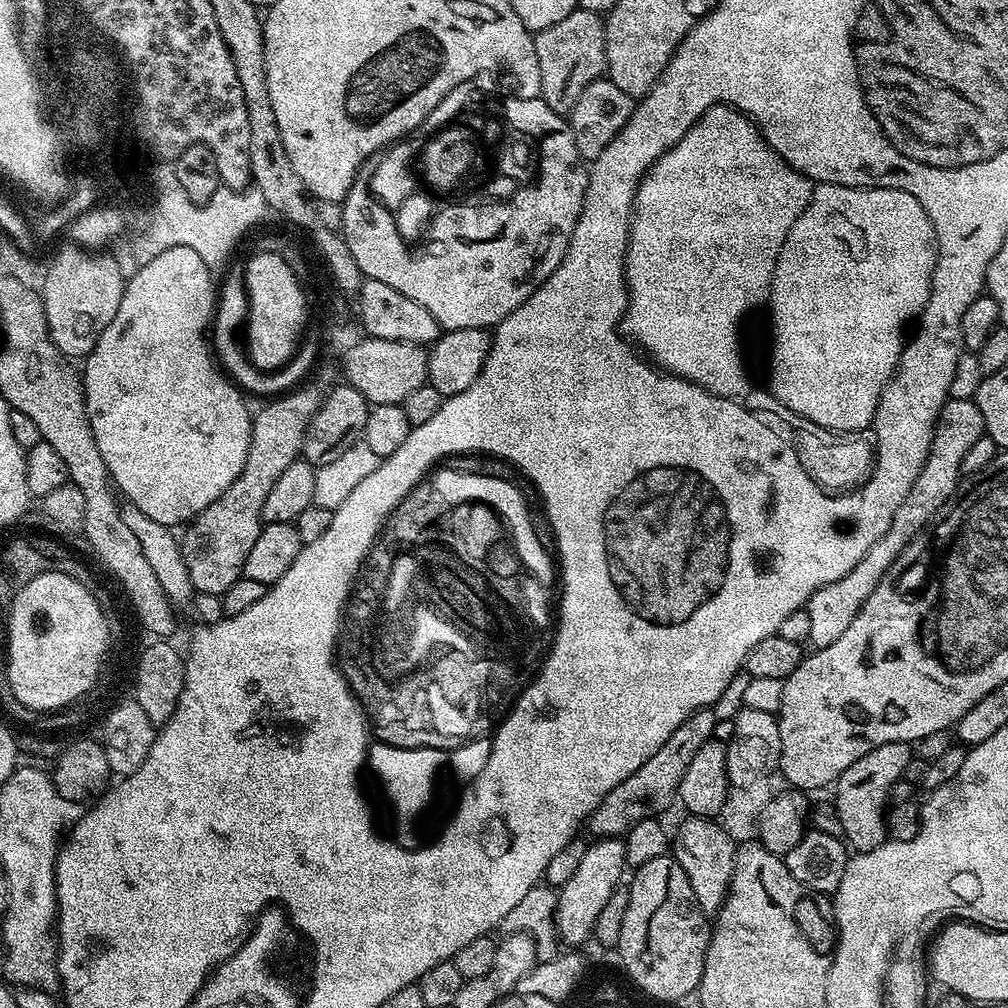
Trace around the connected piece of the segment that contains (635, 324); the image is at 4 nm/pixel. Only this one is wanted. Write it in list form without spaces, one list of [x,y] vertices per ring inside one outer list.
[[[731,104],[712,105],[710,110],[706,110],[706,114],[702,114],[702,118],[698,118],[698,122],[694,122],[694,126],[690,126],[690,130],[686,130],[686,134],[679,142],[670,150],[663,152],[653,162],[652,167],[641,178],[640,184],[636,188],[632,233],[628,235],[628,255],[624,257],[624,276],[628,280],[628,310],[624,314],[622,324],[623,327],[628,327],[627,335],[665,373],[681,376],[683,380],[694,382],[714,396],[729,398],[747,396],[749,392],[753,391],[754,384],[752,384],[751,374],[748,373],[748,356],[744,353],[744,319],[759,304],[761,307],[765,303],[768,287],[772,284],[774,266],[778,262],[778,254],[782,250],[782,242],[786,242],[786,234],[790,234],[790,226],[794,226],[794,222],[798,222],[802,210],[806,210],[812,197],[813,187],[813,181],[790,167],[765,142],[764,137],[760,134],[760,129],[744,113],[733,108]]]

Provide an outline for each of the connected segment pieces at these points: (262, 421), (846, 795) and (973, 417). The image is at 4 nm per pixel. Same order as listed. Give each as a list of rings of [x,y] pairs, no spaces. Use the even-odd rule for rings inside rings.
[[[320,380],[309,388],[304,387],[269,399],[269,404],[252,416],[250,446],[242,474],[238,474],[228,489],[183,529],[180,549],[186,558],[186,570],[190,570],[190,582],[197,593],[223,597],[224,592],[243,577],[246,554],[250,554],[254,542],[258,542],[262,527],[262,502],[266,502],[266,494],[270,494],[274,482],[278,482],[286,466],[301,459],[304,432],[320,407],[320,401],[329,391],[330,384]]]
[[[886,742],[886,746],[878,746],[870,750],[870,754],[862,754],[854,766],[846,766],[844,773],[836,779],[834,803],[838,818],[842,818],[843,837],[855,853],[876,849],[888,838],[888,795],[896,782],[905,779],[908,766],[913,760],[914,752],[909,745]]]
[[[949,399],[942,406],[940,416],[936,420],[936,429],[934,438],[930,446],[930,454],[918,474],[914,478],[914,486],[910,486],[910,494],[906,494],[906,502],[898,506],[898,514],[894,514],[894,522],[890,522],[890,530],[866,550],[862,557],[862,562],[846,574],[846,578],[838,578],[838,582],[830,582],[822,586],[808,599],[807,610],[810,614],[810,644],[813,649],[825,648],[838,638],[842,638],[842,630],[854,622],[858,610],[874,594],[874,586],[886,574],[886,570],[902,554],[902,550],[907,546],[919,532],[928,527],[932,517],[937,510],[945,504],[954,494],[957,484],[962,479],[960,467],[962,466],[962,457],[974,442],[978,442],[980,436],[985,435],[984,423],[982,422],[982,410],[978,410],[975,399],[953,400]]]

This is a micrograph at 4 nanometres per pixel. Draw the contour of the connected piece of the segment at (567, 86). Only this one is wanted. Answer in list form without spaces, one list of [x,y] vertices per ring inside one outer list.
[[[576,7],[562,22],[546,26],[535,33],[534,50],[538,54],[538,70],[542,70],[542,90],[540,96],[548,103],[550,110],[561,114],[571,113],[572,107],[590,82],[601,79],[606,72],[606,34],[604,33],[605,17],[598,12],[582,10]]]

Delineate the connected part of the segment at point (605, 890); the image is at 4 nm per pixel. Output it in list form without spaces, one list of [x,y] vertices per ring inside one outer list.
[[[600,838],[589,843],[574,878],[570,878],[570,882],[566,882],[558,889],[556,932],[565,945],[568,943],[568,946],[580,946],[576,944],[584,944],[587,940],[593,939],[592,931],[598,922],[598,914],[602,914],[606,902],[610,902],[617,888],[621,887],[623,880],[620,879],[623,878],[627,868],[623,839]]]

